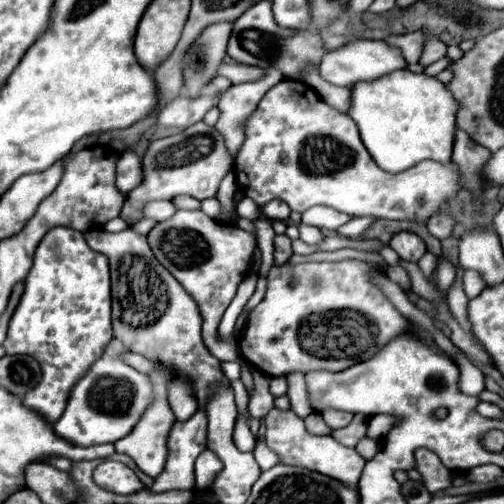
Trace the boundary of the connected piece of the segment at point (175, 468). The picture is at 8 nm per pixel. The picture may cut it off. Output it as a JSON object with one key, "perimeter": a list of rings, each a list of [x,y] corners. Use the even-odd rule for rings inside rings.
{"perimeter":[[[198,411],[190,421],[176,421],[168,437],[168,461],[150,491],[168,489],[194,491],[194,461],[206,449],[206,413]]]}

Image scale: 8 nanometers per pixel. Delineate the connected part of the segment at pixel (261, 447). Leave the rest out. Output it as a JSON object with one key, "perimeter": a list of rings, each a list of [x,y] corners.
{"perimeter":[[[262,421],[262,427],[260,427],[260,439],[258,439],[258,445],[254,449],[254,457],[256,457],[256,463],[260,465],[262,471],[280,463],[280,457],[276,453],[272,453],[264,443],[264,421]]]}

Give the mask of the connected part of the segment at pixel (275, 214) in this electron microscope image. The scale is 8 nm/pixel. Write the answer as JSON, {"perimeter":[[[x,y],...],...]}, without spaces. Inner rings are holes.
{"perimeter":[[[270,201],[268,205],[262,207],[262,213],[268,219],[278,219],[278,221],[288,221],[290,219],[290,207],[284,201]]]}

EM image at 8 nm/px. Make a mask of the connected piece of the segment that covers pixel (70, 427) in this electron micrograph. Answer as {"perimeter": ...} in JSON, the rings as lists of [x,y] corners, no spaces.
{"perimeter":[[[112,339],[104,355],[90,367],[90,371],[76,383],[68,399],[64,415],[54,423],[54,433],[72,445],[90,447],[100,443],[114,443],[122,439],[138,423],[140,415],[152,401],[152,385],[148,375],[138,373],[118,359],[124,351],[120,341]]]}

